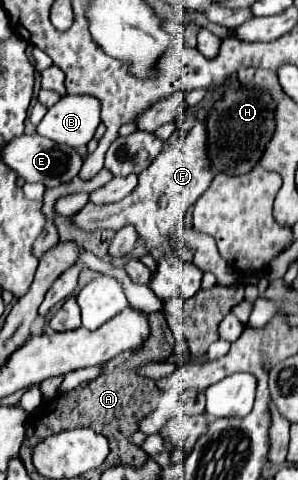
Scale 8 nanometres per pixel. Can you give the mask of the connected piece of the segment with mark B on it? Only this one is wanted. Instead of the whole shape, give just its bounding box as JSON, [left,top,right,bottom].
[38,95,100,147]

